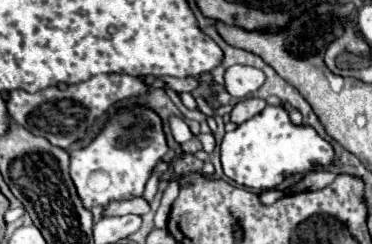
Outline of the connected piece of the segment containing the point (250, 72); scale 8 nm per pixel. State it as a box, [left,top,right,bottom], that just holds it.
[226,65,264,99]

